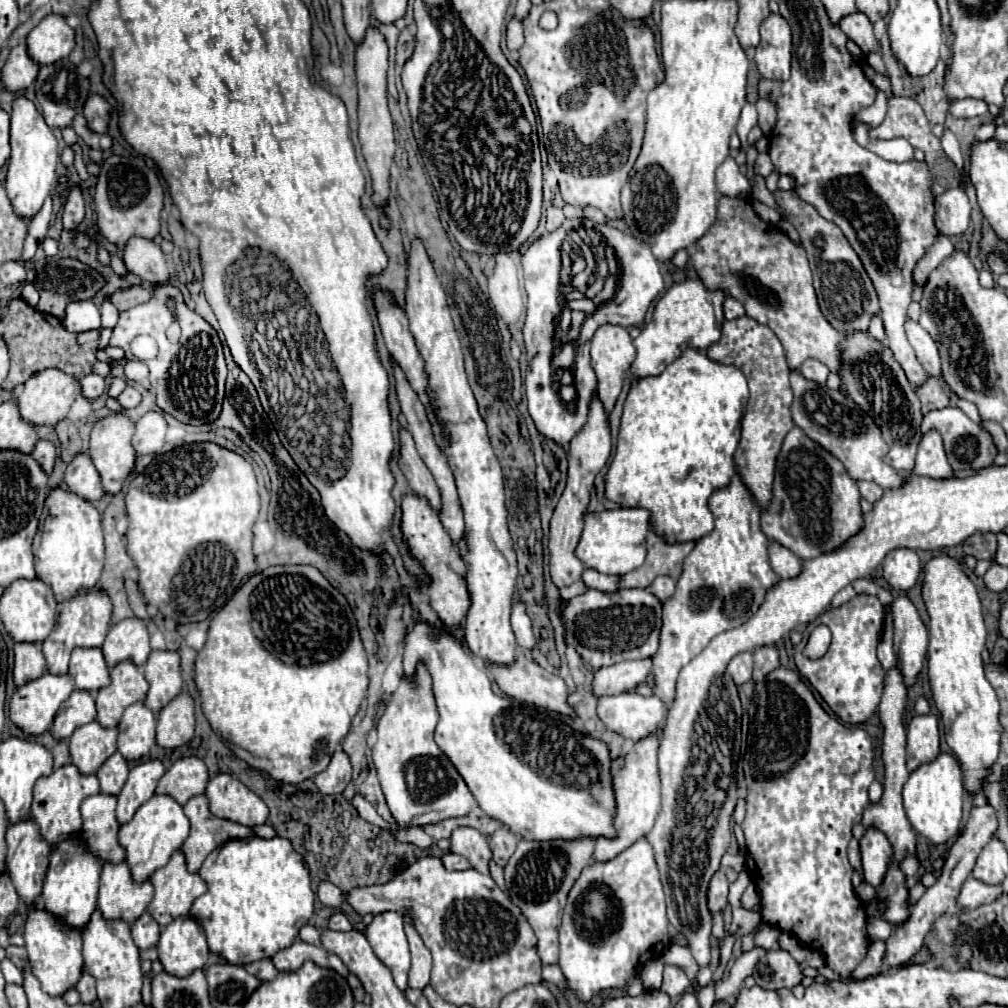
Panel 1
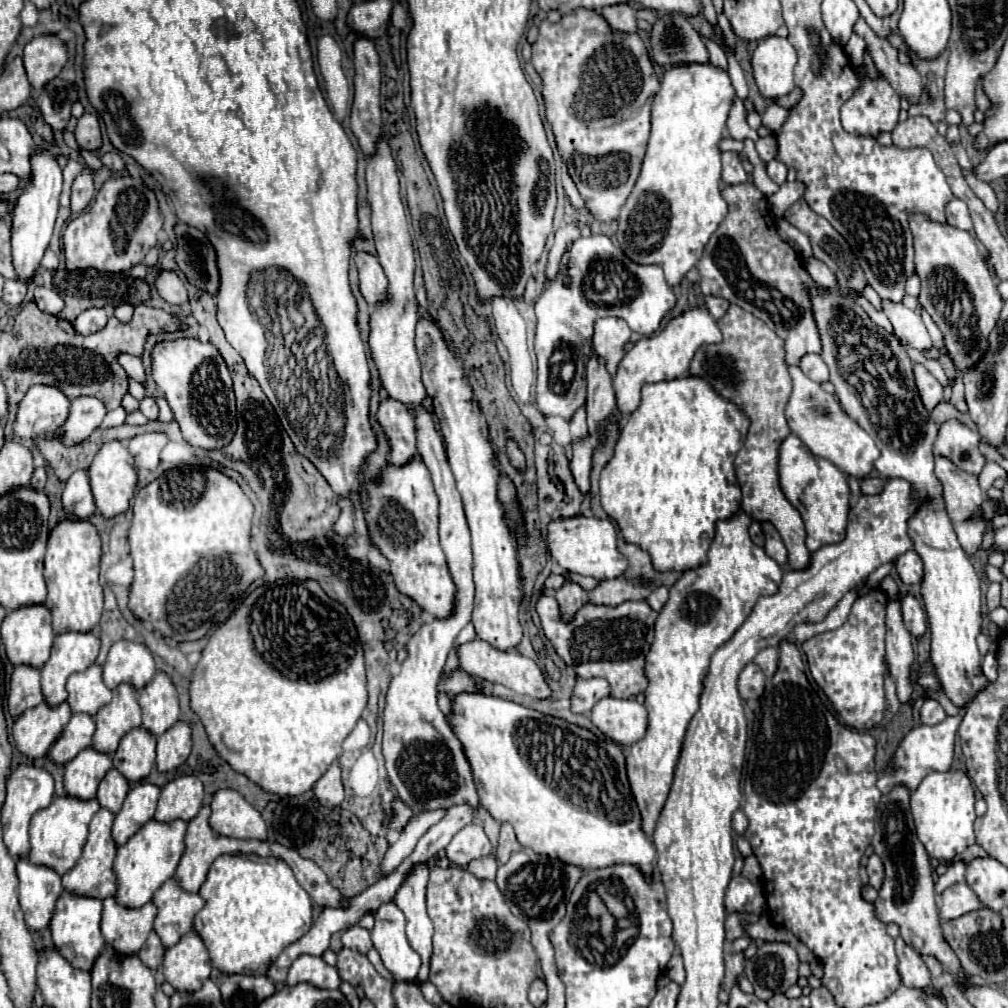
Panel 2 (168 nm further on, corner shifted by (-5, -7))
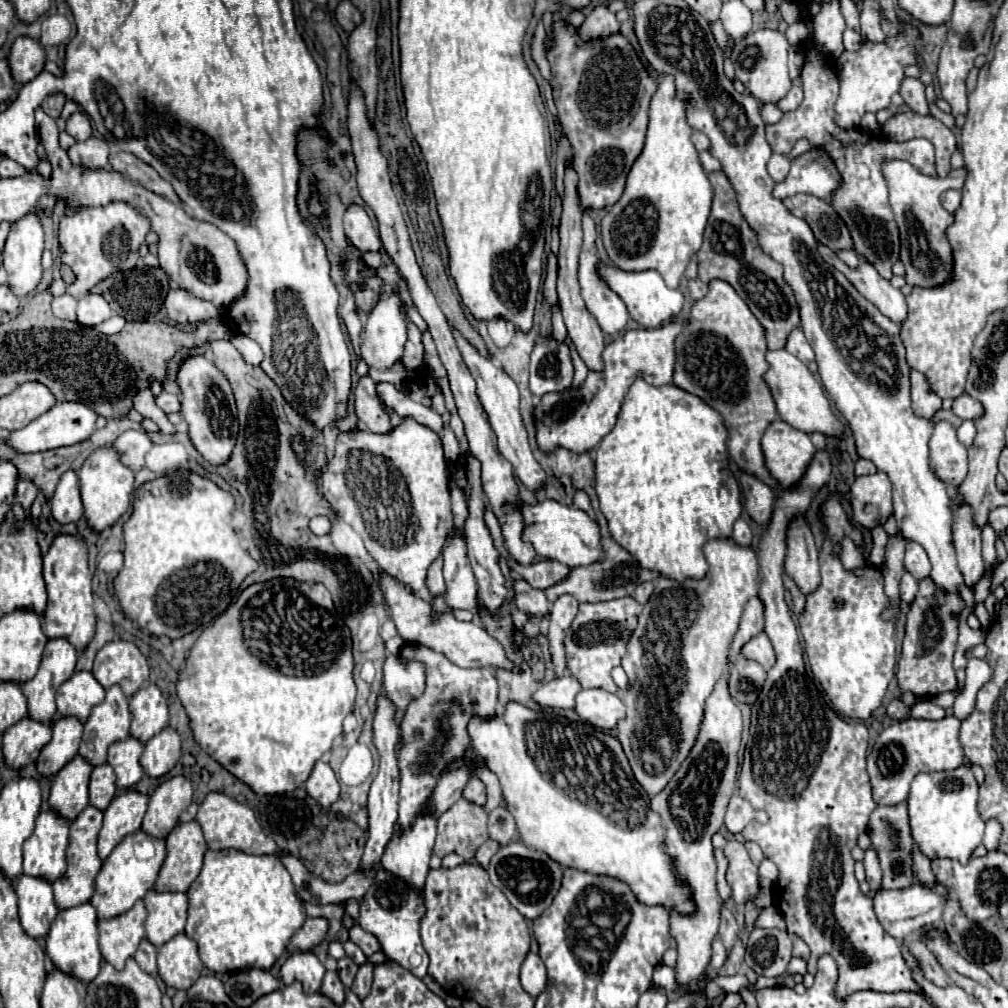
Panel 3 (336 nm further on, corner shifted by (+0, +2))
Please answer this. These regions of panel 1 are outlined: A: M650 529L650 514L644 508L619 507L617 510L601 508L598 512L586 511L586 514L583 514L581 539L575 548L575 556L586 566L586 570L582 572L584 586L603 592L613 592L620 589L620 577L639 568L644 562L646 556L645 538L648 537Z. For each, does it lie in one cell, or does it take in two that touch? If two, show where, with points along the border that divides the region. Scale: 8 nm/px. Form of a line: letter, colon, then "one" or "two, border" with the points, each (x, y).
A: two, border (586, 568), (590, 567), (602, 573), (615, 574), (619, 577)

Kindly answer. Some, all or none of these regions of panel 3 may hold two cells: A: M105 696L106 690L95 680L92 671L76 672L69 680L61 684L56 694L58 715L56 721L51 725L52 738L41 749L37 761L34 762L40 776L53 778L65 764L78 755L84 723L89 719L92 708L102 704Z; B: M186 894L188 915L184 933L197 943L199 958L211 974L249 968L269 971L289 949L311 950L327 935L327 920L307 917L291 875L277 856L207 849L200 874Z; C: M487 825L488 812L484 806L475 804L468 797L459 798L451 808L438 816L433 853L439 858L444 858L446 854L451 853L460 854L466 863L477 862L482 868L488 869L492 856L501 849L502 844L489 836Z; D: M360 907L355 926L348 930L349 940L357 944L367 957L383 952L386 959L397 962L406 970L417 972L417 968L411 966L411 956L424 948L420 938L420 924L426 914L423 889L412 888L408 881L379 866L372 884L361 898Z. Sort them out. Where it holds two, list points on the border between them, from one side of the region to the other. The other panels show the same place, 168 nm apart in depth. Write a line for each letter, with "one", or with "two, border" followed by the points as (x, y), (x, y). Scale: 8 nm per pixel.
A: two, border (57, 717), (74, 716), (83, 723)
B: two, border (307, 917), (290, 938), (287, 945), (289, 948)
C: two, border (490, 837), (476, 850), (475, 859), (477, 861)
D: two, border (356, 923), (378, 941), (382, 951)

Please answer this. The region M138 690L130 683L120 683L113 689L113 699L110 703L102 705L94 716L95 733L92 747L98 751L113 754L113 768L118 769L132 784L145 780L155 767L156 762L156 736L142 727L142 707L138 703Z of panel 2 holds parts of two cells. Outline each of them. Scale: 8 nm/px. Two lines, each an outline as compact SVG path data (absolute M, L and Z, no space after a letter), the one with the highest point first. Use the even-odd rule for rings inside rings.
M125 682L113 689L112 701L102 705L94 716L96 729L91 745L94 749L115 753L122 736L142 725L142 707L137 692L134 685Z
M144 727L130 729L122 736L113 753L113 768L118 769L132 784L145 780L155 767L156 746L156 736Z

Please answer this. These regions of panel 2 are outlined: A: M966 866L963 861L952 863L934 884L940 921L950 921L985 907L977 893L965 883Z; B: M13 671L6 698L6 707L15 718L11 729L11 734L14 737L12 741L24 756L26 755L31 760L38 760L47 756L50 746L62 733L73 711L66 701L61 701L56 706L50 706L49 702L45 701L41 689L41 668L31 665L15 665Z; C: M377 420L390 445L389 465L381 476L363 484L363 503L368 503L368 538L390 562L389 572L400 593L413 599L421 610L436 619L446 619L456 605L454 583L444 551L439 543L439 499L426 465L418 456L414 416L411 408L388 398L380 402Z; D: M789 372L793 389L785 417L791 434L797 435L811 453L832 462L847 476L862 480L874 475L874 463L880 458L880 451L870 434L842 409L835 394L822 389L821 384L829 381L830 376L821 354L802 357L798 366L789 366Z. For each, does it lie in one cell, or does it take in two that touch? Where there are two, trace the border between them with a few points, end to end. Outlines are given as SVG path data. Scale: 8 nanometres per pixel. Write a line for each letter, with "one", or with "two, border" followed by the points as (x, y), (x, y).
A: two, border (964, 881), (953, 883), (940, 895), (939, 908)
B: two, border (44, 700), (29, 708), (25, 708), (16, 718)
C: two, border (417, 456), (401, 467), (389, 464)
D: two, border (799, 366), (808, 377), (820, 384)

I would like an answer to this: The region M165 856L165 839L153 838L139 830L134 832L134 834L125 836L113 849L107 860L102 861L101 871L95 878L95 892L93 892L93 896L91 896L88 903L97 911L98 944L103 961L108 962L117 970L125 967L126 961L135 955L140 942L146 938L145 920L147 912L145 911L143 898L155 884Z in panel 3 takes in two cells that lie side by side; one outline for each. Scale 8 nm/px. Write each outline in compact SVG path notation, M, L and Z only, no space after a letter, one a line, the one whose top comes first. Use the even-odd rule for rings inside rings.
M142 830L125 836L107 860L102 861L101 871L95 878L95 892L88 903L97 911L98 919L115 918L143 899L155 884L165 856L165 839L153 838Z
M143 899L115 918L98 919L98 944L104 962L121 970L144 938L147 912Z

